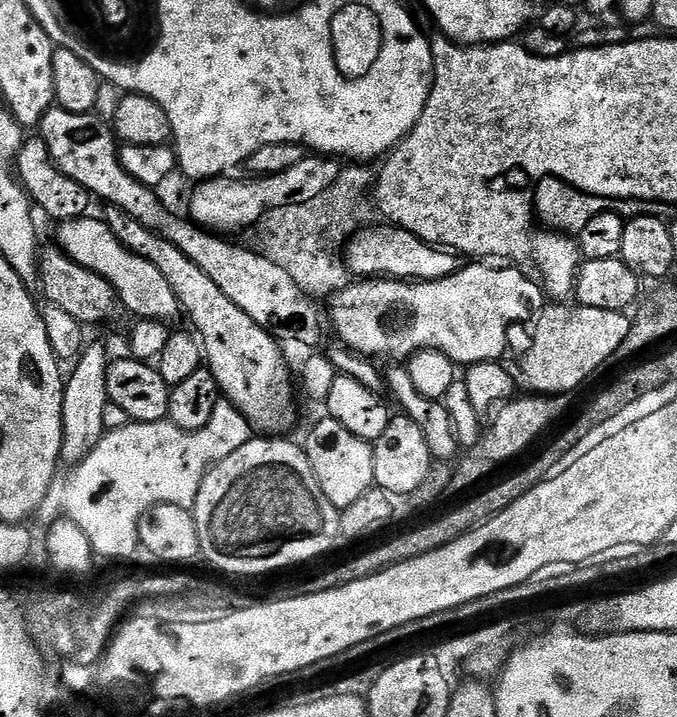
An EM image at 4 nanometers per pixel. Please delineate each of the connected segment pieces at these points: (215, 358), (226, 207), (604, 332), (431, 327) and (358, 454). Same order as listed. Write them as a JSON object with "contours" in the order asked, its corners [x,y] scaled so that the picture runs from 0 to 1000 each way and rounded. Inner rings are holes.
{"contours":[[[[161,289],[158,294],[161,321],[198,354],[227,365],[239,388],[251,393],[251,404],[257,404],[266,418],[270,439],[284,445],[282,456],[298,476],[304,512],[321,530],[323,545],[365,583],[380,604],[424,604],[419,601],[436,589],[437,575],[431,570],[431,524],[414,487],[415,476],[375,449],[362,432],[353,431],[263,343],[227,326],[177,290]]],[[[455,215],[440,232],[428,232],[409,245],[369,248],[360,255],[343,248],[315,248],[291,255],[276,275],[275,296],[295,318],[318,321],[321,325],[349,324],[353,318],[366,318],[371,312],[383,314],[393,296],[402,290],[433,287],[440,283],[462,280],[470,271],[480,269],[493,258],[504,240],[501,222],[477,215]]],[[[815,421],[796,431],[786,481],[768,502],[762,534],[775,548],[833,552],[857,541],[898,501],[914,492],[934,448],[922,435],[883,432],[855,421]],[[845,423],[845,424],[839,424]],[[811,428],[811,430],[809,430]]],[[[697,365],[693,371],[681,372],[678,379],[669,385],[660,385],[651,391],[629,391],[625,393],[604,393],[600,391],[581,391],[578,388],[538,388],[530,393],[520,393],[513,402],[505,403],[489,414],[490,423],[490,455],[487,457],[496,462],[495,471],[504,481],[530,492],[536,498],[555,499],[552,497],[581,497],[581,503],[597,505],[603,498],[620,490],[623,485],[640,485],[648,491],[656,491],[671,506],[677,510],[696,510],[700,508],[718,508],[722,505],[733,505],[740,501],[739,495],[750,485],[750,462],[755,460],[756,452],[762,452],[767,446],[774,446],[780,441],[780,424],[792,424],[798,427],[805,423],[806,413],[801,406],[799,397],[792,396],[786,391],[780,391],[780,385],[774,379],[767,379],[767,372],[762,371],[739,371],[744,374],[725,374],[725,367],[721,365]]],[[[477,583],[461,597],[455,608],[452,629],[458,650],[464,650],[464,667],[470,667],[470,678],[476,678],[476,689],[487,695],[493,707],[504,711],[527,700],[552,675],[551,621],[542,614],[529,611],[505,594],[505,589],[489,583]]]]}

